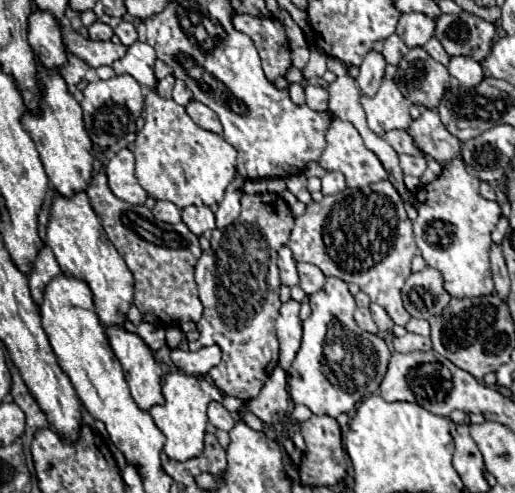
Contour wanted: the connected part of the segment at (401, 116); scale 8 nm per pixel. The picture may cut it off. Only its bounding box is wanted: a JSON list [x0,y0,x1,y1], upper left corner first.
[361,80,411,134]

